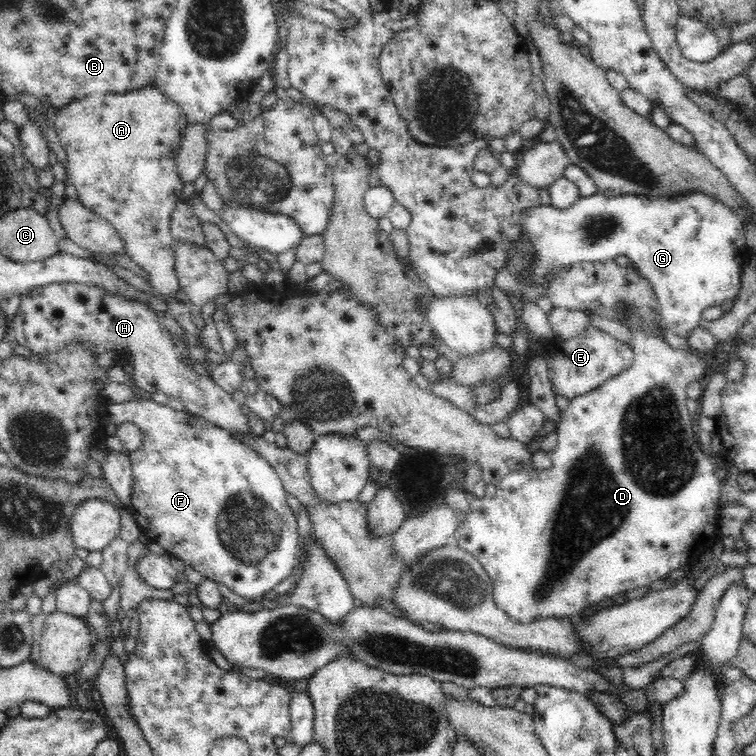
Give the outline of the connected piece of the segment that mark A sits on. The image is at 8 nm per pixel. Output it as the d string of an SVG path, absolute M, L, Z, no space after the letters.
M154 81L145 88L138 88L138 90L128 92L126 95L94 94L81 98L80 100L74 100L74 102L70 102L70 104L58 109L56 119L54 120L54 128L56 129L57 136L68 156L67 164L65 165L68 173L68 182L75 186L79 201L86 208L92 210L94 214L108 220L110 225L120 233L120 236L124 239L124 244L126 244L126 253L128 253L128 256L136 262L140 268L148 272L150 278L148 278L147 281L165 298L175 297L175 294L180 290L179 276L175 269L175 254L173 246L171 245L174 242L174 238L171 235L170 217L176 203L182 200L181 194L184 182L182 182L180 175L178 175L176 171L175 156L177 155L182 135L188 125L189 122L178 109L178 106L174 102L171 102L171 100L167 100L165 96L154 87Z

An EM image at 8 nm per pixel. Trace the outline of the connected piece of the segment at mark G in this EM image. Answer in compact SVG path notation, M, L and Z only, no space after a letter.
M603 192L594 194L590 197L580 197L570 208L559 209L548 203L534 204L530 208L526 208L525 213L519 220L519 226L521 227L520 233L523 236L523 240L529 244L530 248L530 260L529 264L526 264L526 268L521 274L523 282L525 284L545 284L550 283L558 274L562 274L574 266L582 262L594 262L605 261L615 259L617 256L627 256L632 265L634 265L638 272L642 273L642 276L646 277L646 280L652 285L654 293L656 293L656 299L658 299L658 313L662 322L666 323L668 330L674 334L685 338L689 336L696 327L699 326L699 322L702 316L702 311L710 306L716 306L726 302L727 300L733 301L740 290L742 271L745 265L747 256L751 254L751 250L747 247L745 241L746 231L744 230L744 224L741 219L738 218L724 203L719 202L710 196L706 196L703 192L688 192L676 198L654 198L652 196L636 196L630 195L618 195L615 197L605 197Z

